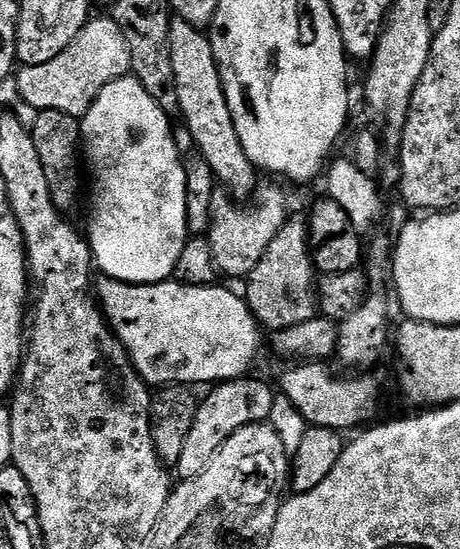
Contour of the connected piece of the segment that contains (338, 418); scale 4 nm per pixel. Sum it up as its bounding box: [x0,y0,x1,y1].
[281,362,378,429]

